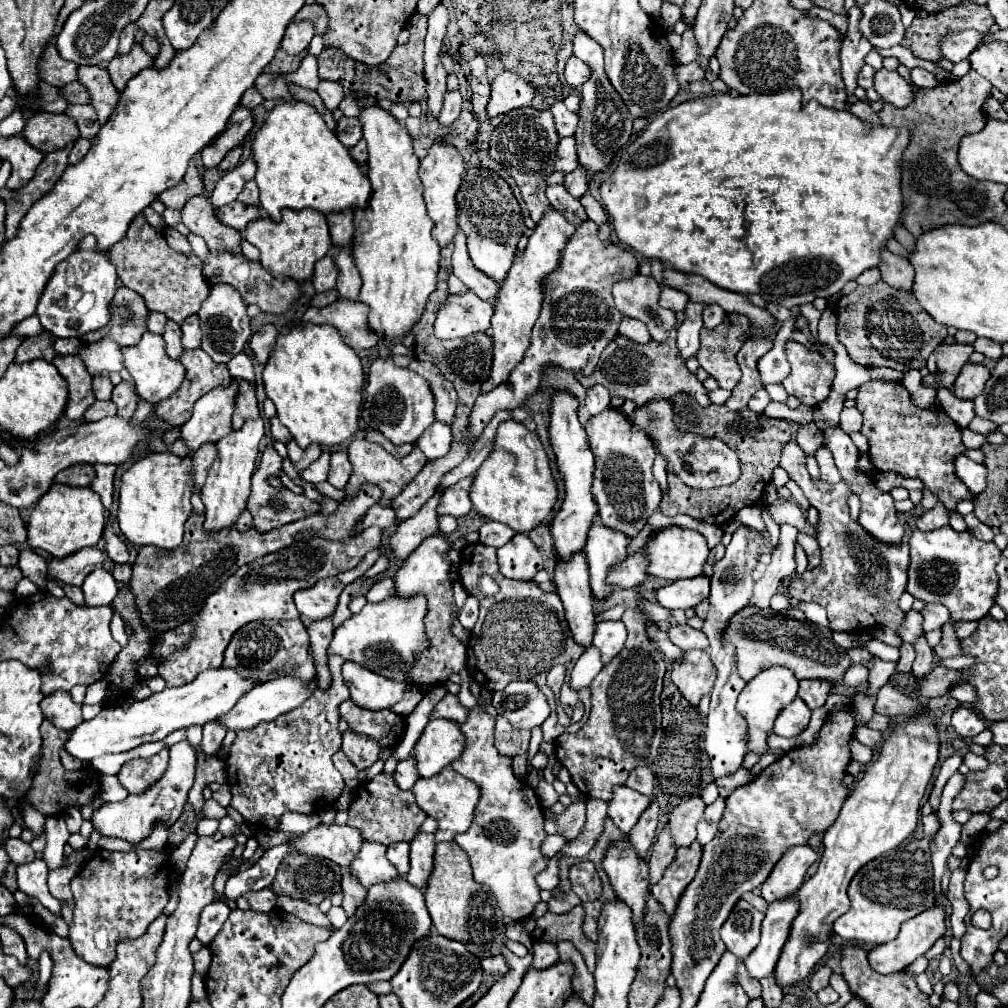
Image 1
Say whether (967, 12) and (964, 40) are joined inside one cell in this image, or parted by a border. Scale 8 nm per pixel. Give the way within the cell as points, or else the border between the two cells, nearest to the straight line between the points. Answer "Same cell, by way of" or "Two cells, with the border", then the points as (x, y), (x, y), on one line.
Two cells, with the border (942, 57), (939, 41), (948, 32), (974, 29), (983, 35)

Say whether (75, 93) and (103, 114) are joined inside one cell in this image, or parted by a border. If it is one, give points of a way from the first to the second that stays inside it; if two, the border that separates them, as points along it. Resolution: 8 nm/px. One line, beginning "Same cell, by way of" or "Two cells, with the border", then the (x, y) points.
Two cells, with the border (77, 81), (81, 83), (83, 87), (87, 88), (90, 97), (89, 104)

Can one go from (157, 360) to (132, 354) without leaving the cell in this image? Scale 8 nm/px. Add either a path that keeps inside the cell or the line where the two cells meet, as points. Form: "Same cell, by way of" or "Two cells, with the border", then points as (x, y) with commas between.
Same cell, by way of (144, 361)

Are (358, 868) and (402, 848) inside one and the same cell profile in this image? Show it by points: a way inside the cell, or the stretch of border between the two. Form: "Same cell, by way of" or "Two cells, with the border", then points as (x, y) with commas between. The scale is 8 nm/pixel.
Two cells, with the border (388, 846), (386, 856), (387, 859), (389, 859), (389, 861), (395, 866), (395, 869), (398, 871), (398, 876)

